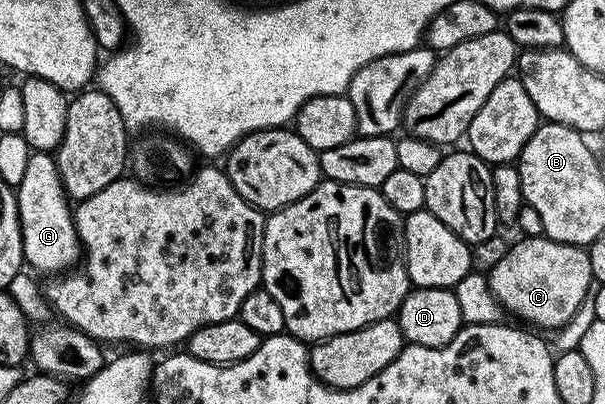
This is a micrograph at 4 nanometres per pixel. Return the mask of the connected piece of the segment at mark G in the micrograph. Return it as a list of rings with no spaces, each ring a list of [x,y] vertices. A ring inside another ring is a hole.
[[[45,151],[33,152],[26,163],[25,176],[19,182],[16,203],[22,233],[25,264],[45,275],[71,270],[81,258],[82,248],[77,237],[74,213],[58,173],[55,156]]]

